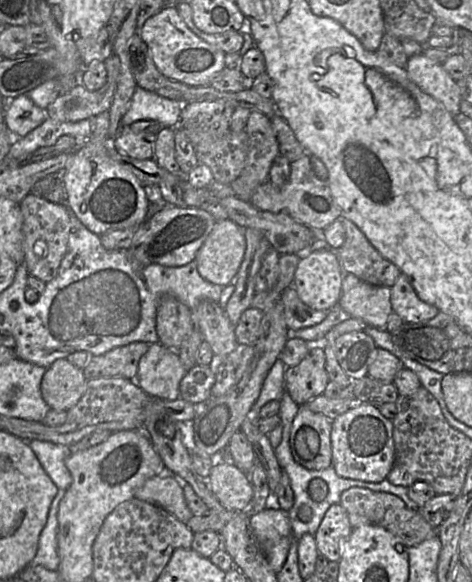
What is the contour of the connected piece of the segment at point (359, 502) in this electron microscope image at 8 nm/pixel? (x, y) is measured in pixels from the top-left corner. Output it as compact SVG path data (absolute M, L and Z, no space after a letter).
M352 487L341 494L339 504L346 510L351 527L362 525L382 527L397 537L398 543L405 547L418 545L437 533L419 511L409 509L401 498L390 493Z

